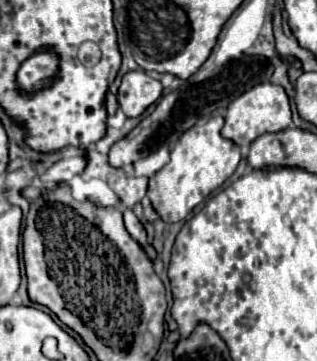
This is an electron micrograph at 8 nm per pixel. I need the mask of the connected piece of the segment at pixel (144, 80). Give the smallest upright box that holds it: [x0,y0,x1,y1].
[118,70,162,118]

